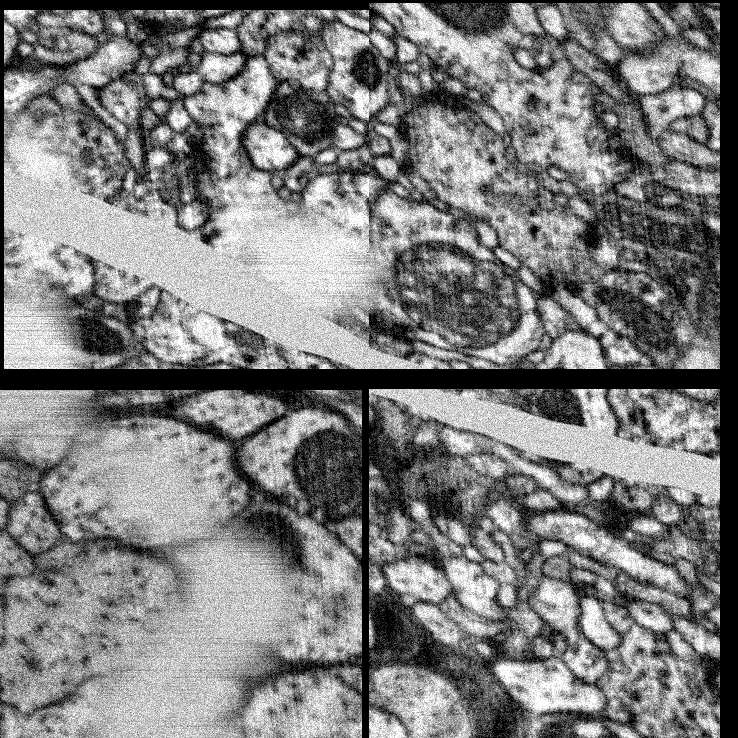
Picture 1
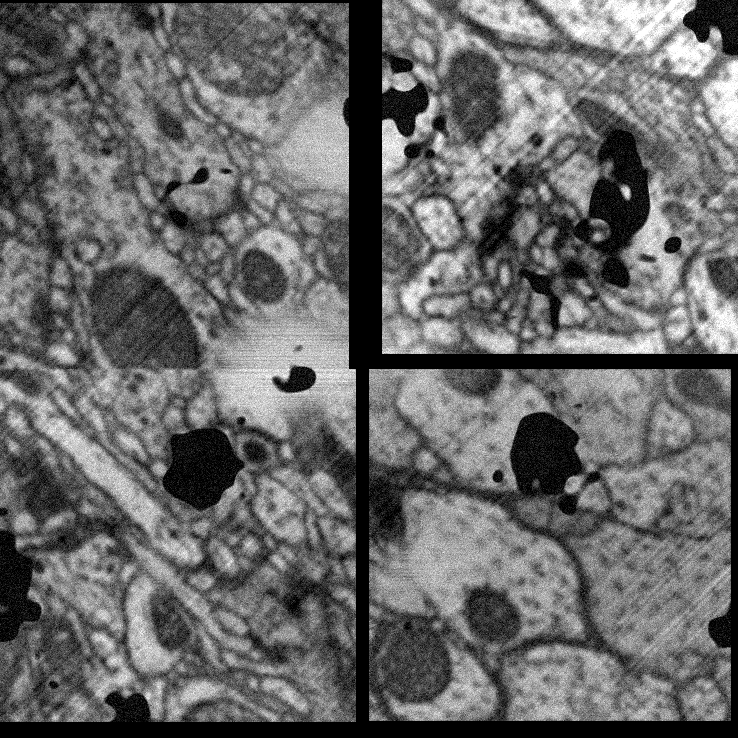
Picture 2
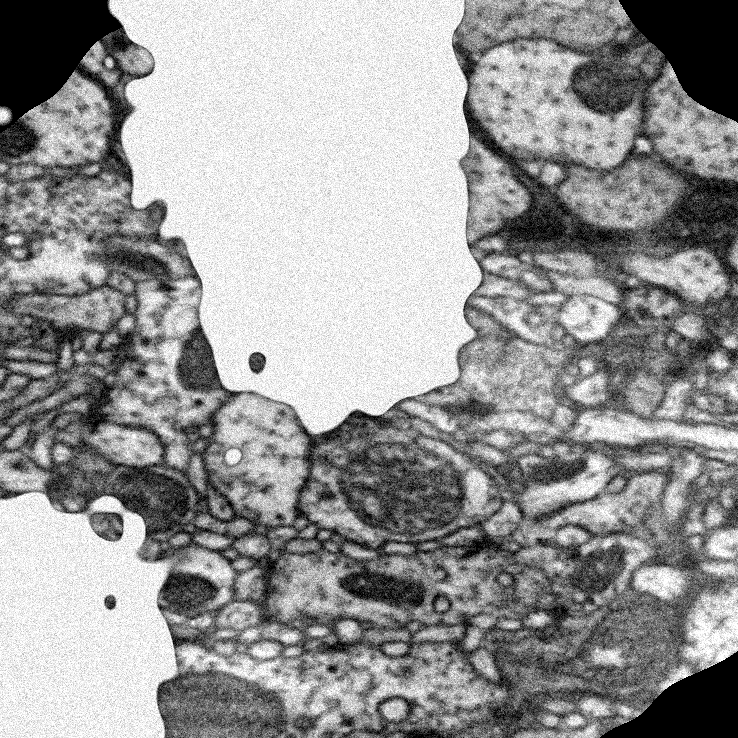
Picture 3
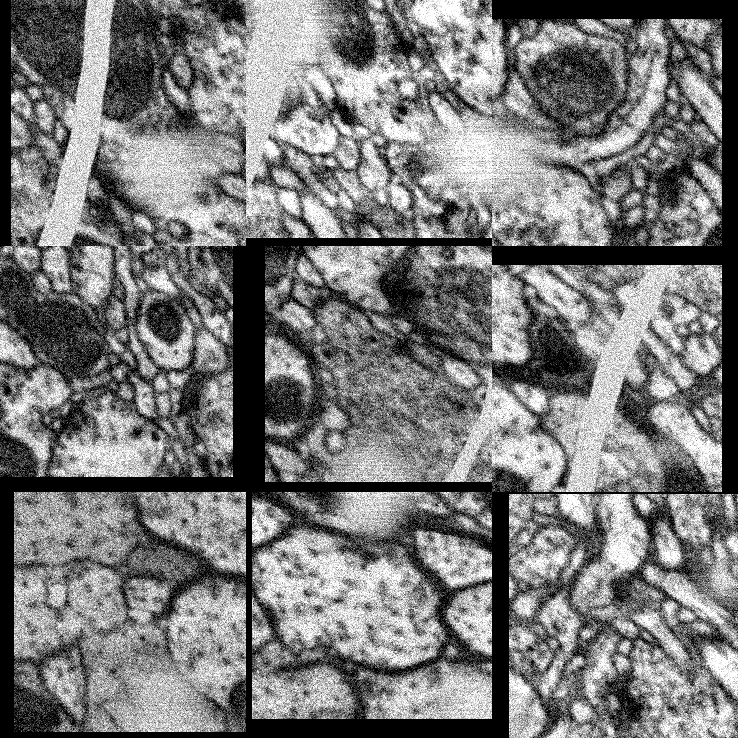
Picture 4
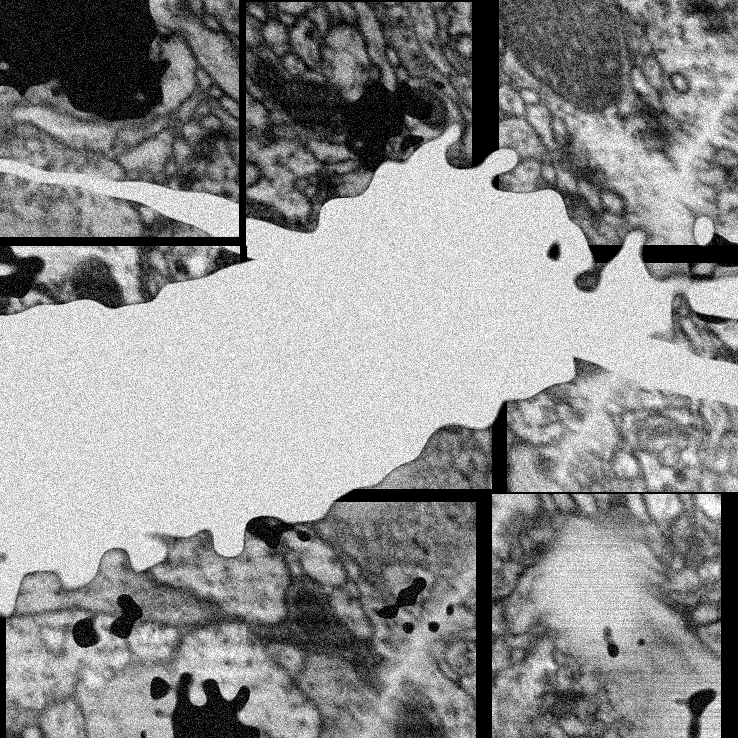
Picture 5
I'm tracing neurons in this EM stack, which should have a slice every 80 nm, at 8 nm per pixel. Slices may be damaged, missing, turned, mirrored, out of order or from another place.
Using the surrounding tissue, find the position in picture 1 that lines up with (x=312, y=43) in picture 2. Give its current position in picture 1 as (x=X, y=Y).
(x=379, y=309)

